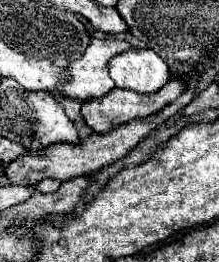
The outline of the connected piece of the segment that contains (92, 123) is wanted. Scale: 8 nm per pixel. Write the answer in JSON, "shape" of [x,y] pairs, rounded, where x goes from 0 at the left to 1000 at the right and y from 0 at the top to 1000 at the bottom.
{"shape":[[[781,294],[781,309],[726,340],[717,355],[689,355],[689,363],[626,363],[616,347],[562,347],[562,340],[516,340],[498,347],[489,363],[470,370],[443,370],[443,378],[416,378],[416,385],[388,385],[379,408],[370,408],[370,439],[388,454],[388,469],[434,500],[434,508],[498,508],[507,492],[598,462],[598,454],[644,454],[644,447],[680,447],[699,431],[717,431],[726,416],[744,416],[763,393],[799,385],[836,340],[845,340],[845,309],[836,302],[799,302]]]}

